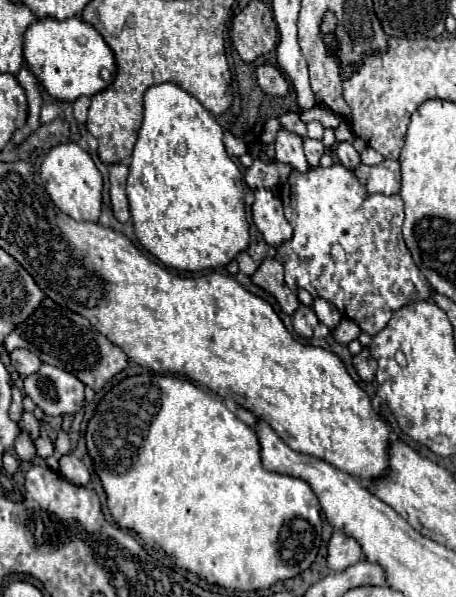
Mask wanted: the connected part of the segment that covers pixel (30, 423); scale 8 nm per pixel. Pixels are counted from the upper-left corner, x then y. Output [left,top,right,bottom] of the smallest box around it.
[18,412,40,440]

